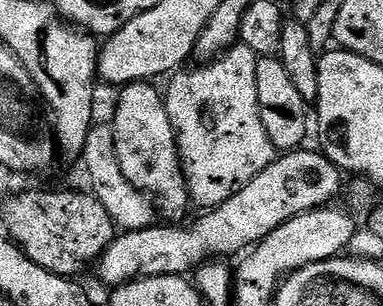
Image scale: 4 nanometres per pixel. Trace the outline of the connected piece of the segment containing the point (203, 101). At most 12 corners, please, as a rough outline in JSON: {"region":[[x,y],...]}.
{"region":[[257,54],[178,72],[165,106],[189,200],[231,199],[275,159]]}

